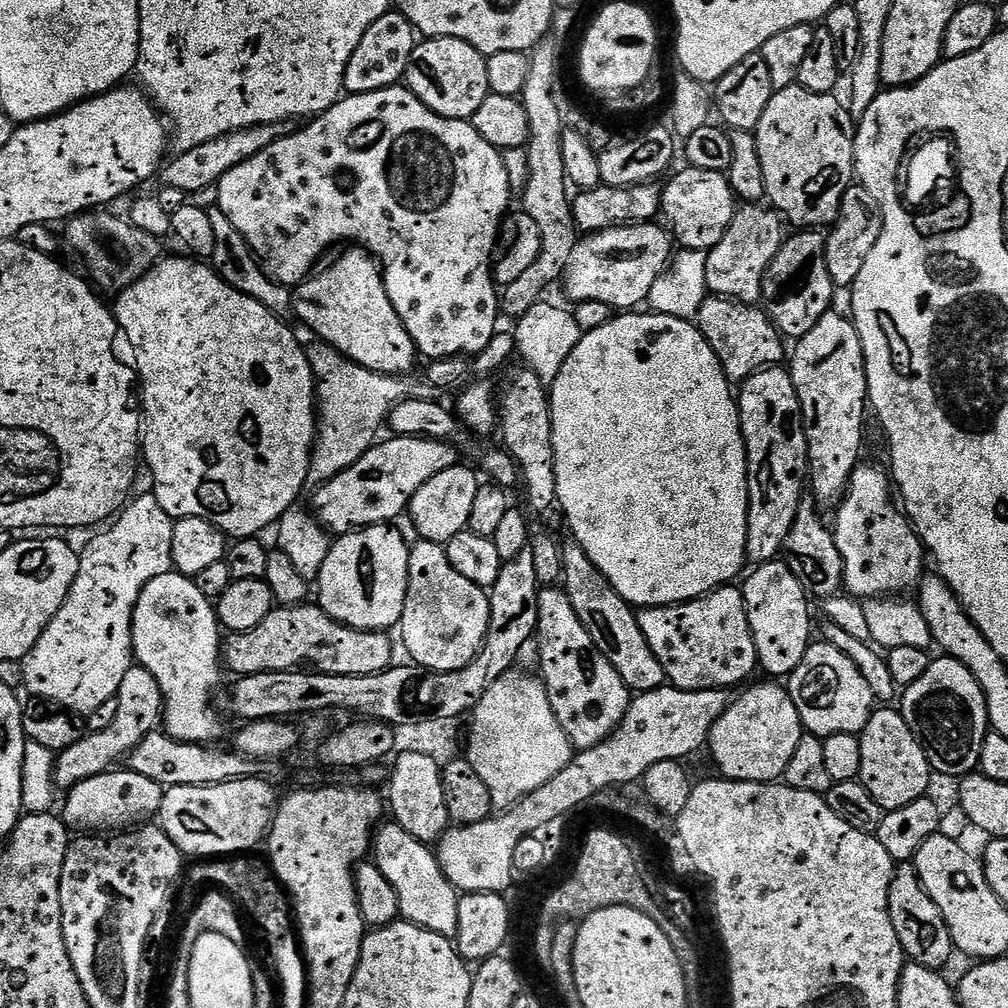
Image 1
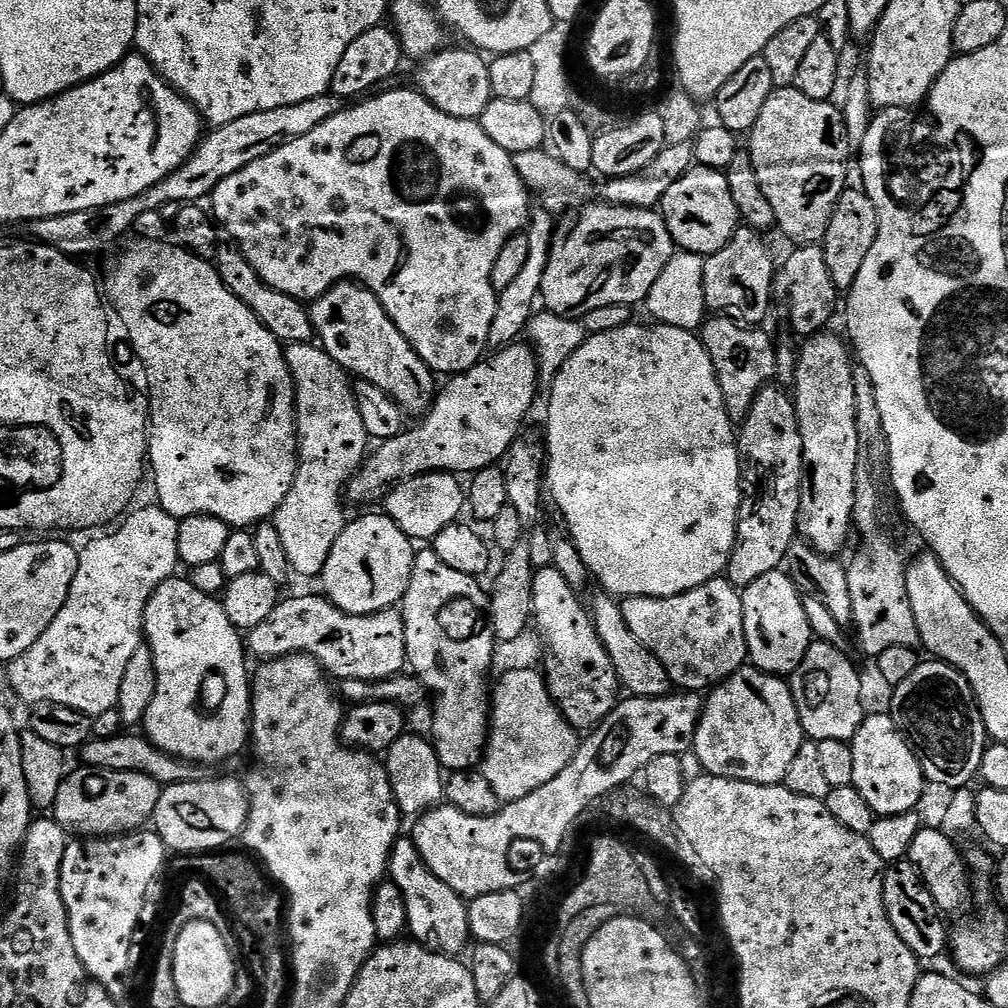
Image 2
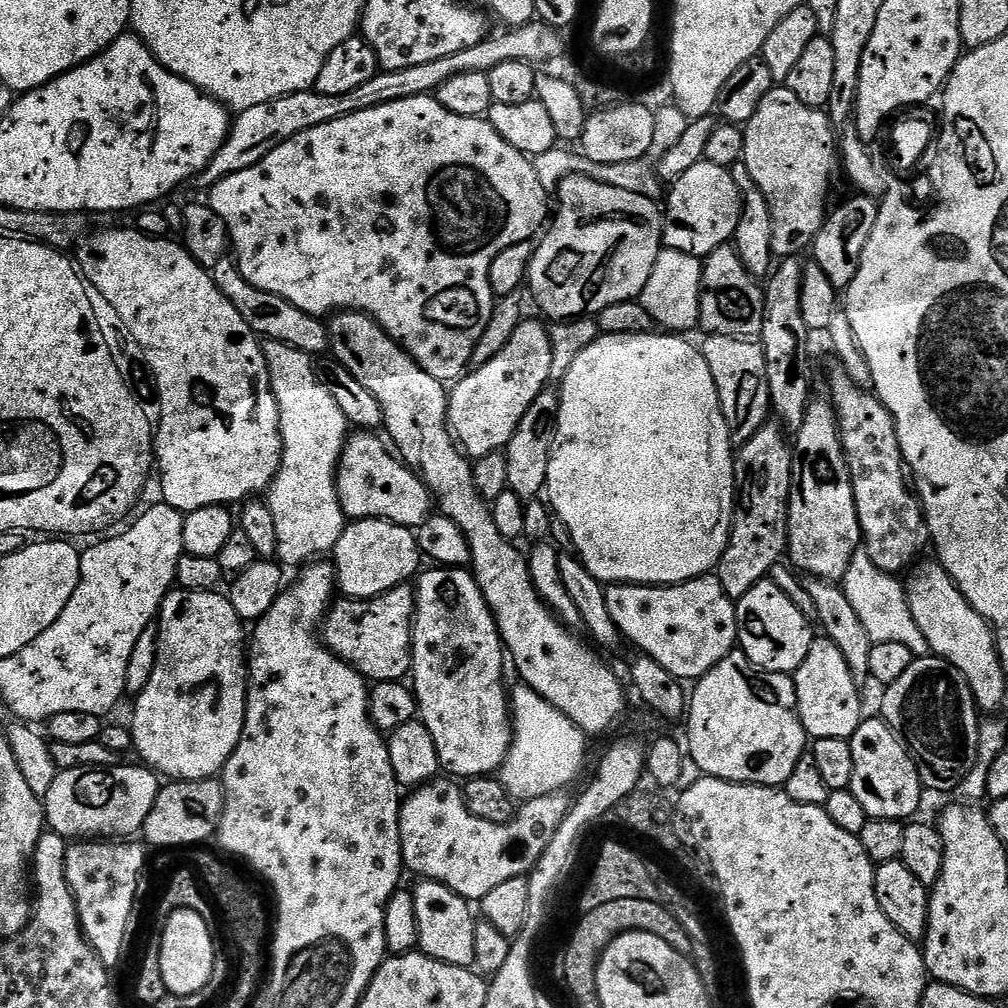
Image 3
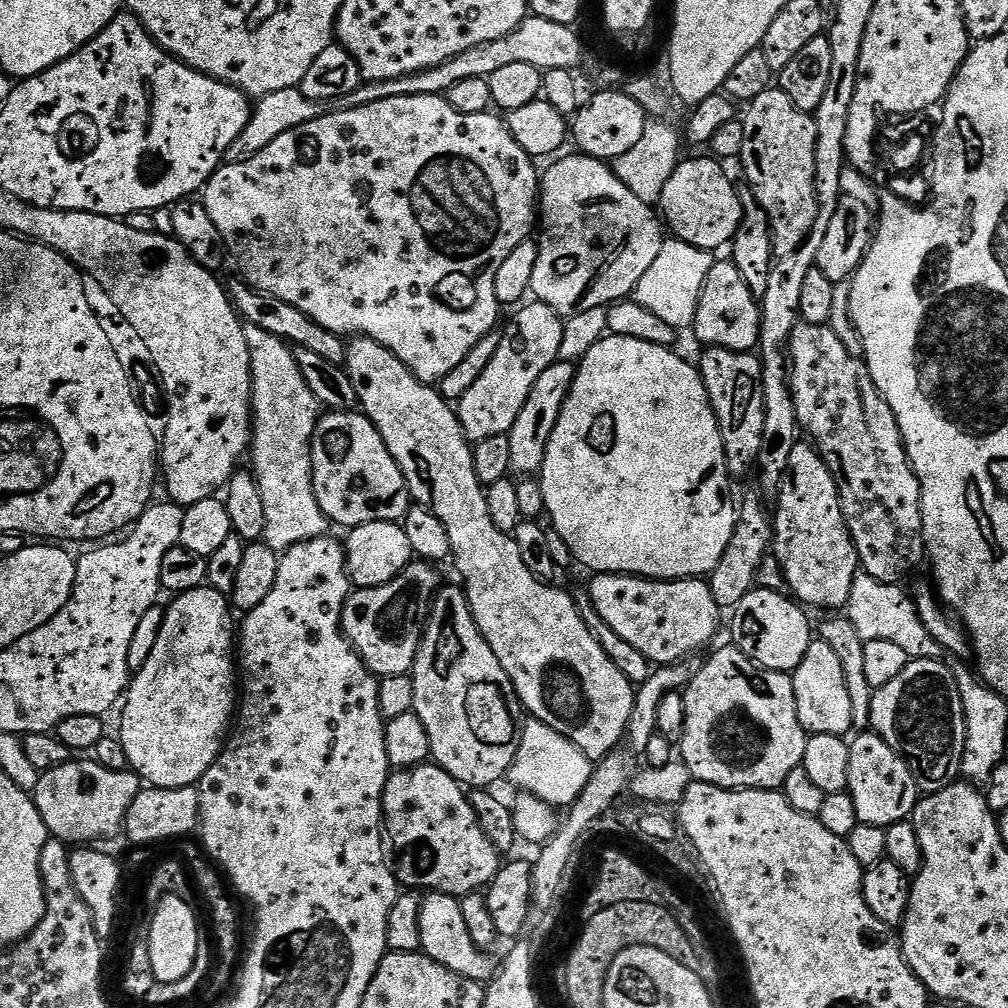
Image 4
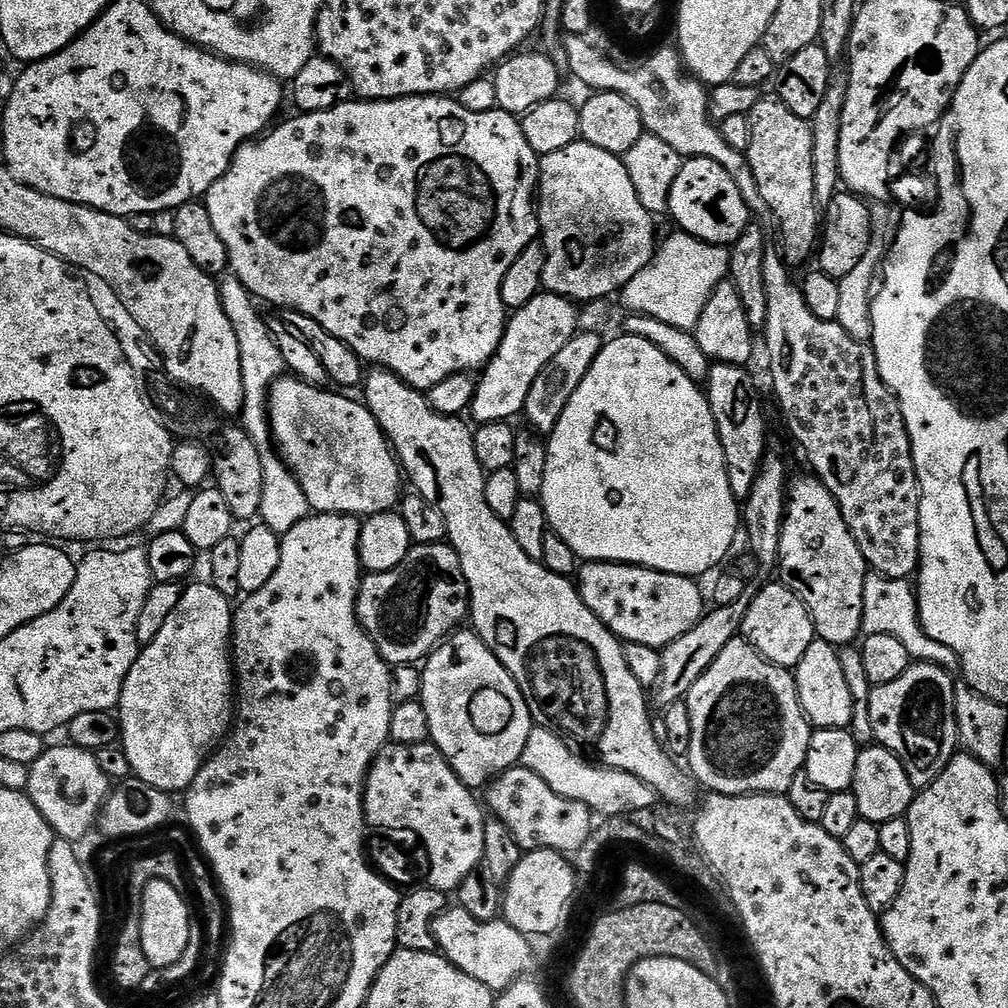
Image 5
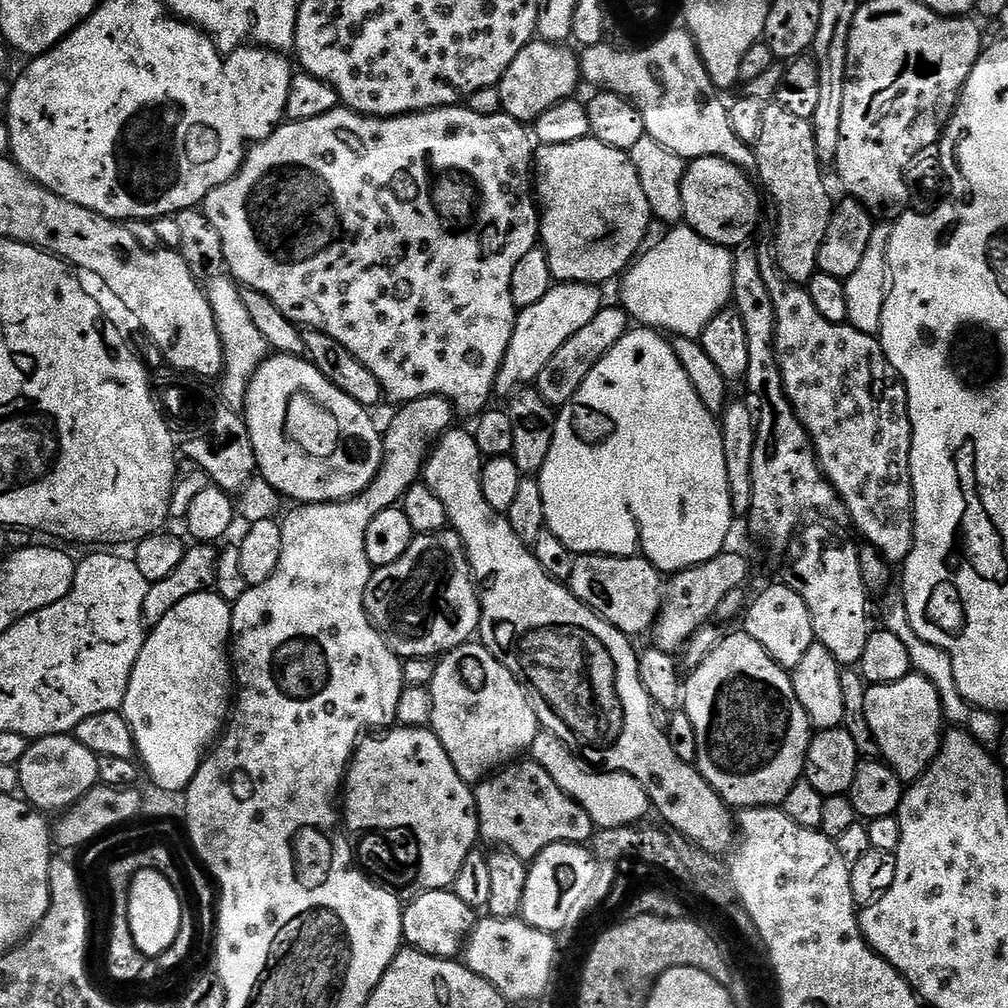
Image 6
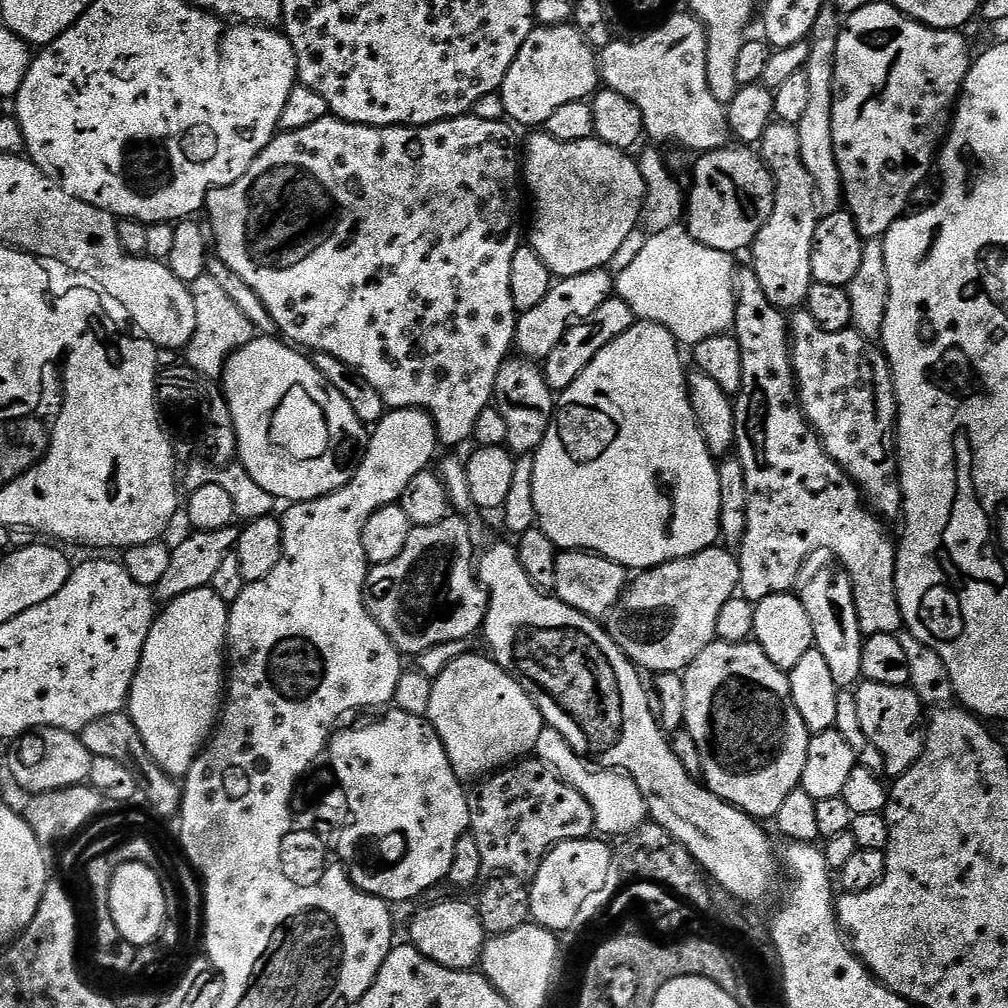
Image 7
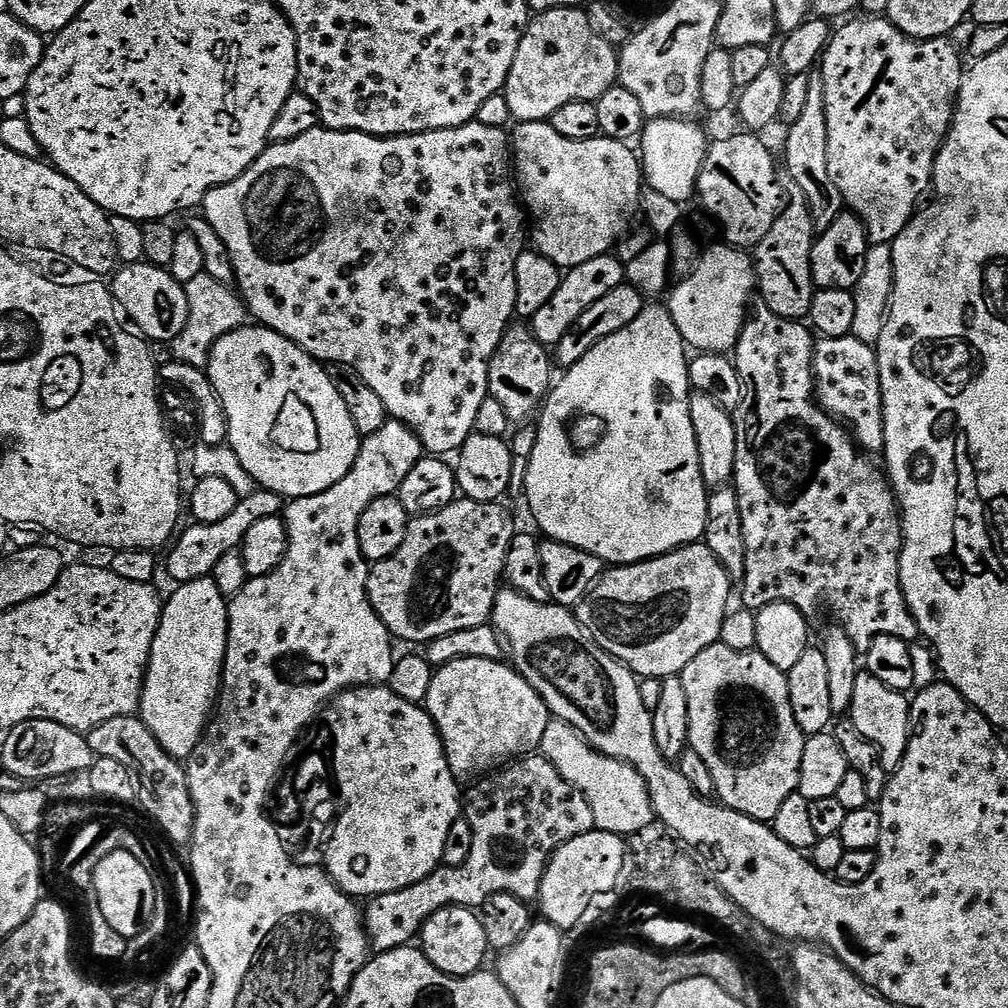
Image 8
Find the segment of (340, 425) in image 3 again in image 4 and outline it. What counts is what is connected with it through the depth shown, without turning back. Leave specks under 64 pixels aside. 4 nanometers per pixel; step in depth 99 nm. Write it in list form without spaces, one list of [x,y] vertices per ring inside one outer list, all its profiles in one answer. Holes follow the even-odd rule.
[[[245,323],[244,333],[252,363],[254,433],[250,461],[266,510],[263,543],[283,554],[302,542],[325,535],[330,528],[312,485],[314,441],[318,436],[322,405],[307,385],[296,353],[287,340],[262,330],[257,324]]]

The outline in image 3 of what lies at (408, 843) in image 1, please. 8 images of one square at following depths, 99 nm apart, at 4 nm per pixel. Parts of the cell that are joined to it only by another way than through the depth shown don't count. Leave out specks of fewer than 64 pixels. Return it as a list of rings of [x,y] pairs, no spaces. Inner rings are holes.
[[[436,880],[419,881],[420,885],[414,888],[416,898],[416,917],[418,918],[418,934],[420,935],[419,951],[426,956],[433,956],[435,960],[441,960],[454,966],[472,968],[474,965],[474,930],[476,920],[470,909],[469,901],[463,900],[458,894],[454,894],[445,884],[439,884]]]

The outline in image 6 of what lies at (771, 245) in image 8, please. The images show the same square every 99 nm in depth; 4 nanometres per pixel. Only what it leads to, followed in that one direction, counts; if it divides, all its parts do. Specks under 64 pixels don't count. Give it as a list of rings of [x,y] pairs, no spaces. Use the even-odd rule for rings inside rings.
[[[775,102],[764,104],[762,130],[754,145],[756,153],[755,175],[760,175],[759,183],[764,183],[763,191],[772,195],[776,203],[776,248],[774,259],[776,269],[785,280],[801,286],[815,276],[816,251],[820,249],[822,238],[834,211],[834,200],[828,197],[820,159],[814,146],[812,121],[803,120],[790,114]]]

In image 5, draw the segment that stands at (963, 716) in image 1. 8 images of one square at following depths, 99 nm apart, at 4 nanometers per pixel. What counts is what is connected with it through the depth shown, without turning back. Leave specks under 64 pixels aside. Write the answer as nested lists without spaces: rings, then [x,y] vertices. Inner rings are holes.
[[[913,662],[902,678],[877,684],[870,694],[870,726],[875,743],[890,750],[906,766],[913,789],[930,786],[957,755],[960,744],[954,676],[934,664]]]

